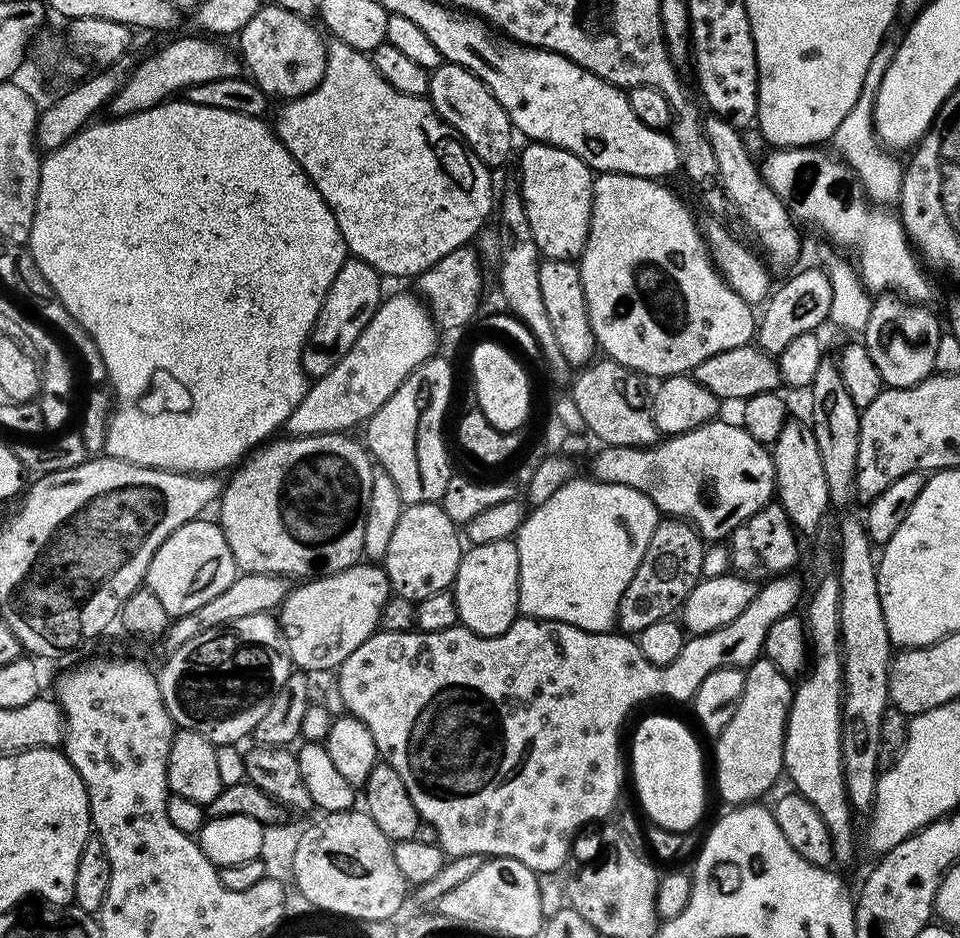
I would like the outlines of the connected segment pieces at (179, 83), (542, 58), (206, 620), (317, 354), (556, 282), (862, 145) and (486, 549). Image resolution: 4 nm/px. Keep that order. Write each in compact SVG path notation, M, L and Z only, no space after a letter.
M200 34L195 35L180 36L157 52L150 53L145 60L141 59L110 101L110 109L112 108L113 112L111 115L119 118L131 116L133 112L147 112L155 104L165 103L169 98L183 93L185 88L198 82L218 82L218 78L234 78L241 75L242 61L235 51L227 52L220 45L223 43Z
M504 38L504 92L508 92L508 100L500 105L510 118L513 129L520 132L529 141L538 144L549 144L555 148L566 150L597 173L617 172L631 176L647 176L649 178L668 178L671 172L679 173L682 165L680 151L667 131L650 130L650 126L642 126L642 121L630 110L627 95L616 85L590 74L582 66L568 60L557 52L547 52L545 48L529 48L526 44L518 44Z
M240 572L234 578L234 582L230 582L226 590L222 590L222 594L210 598L210 602L205 602L203 606L198 606L198 610L190 610L190 614L175 617L168 625L166 640L169 640L172 648L180 648L186 642L190 642L190 638L211 628L223 628L225 624L234 622L237 618L247 618L250 614L263 612L275 613L293 587L293 581L287 576Z
M345 259L342 270L334 274L334 282L330 282L330 290L322 302L322 310L318 310L318 318L312 327L312 335L304 347L300 361L304 367L304 375L309 378L319 378L330 374L340 359L358 342L358 334L366 330L370 318L380 309L382 277L364 260Z
M541 259L538 282L542 285L542 303L550 318L550 327L558 337L559 349L566 362L572 366L583 366L597 355L598 345L594 330L590 326L590 314L586 310L586 294L582 290L582 274L579 263L571 260Z
M883 51L876 52L870 62L870 70L866 70L866 82L862 82L862 90L858 94L858 102L842 118L842 126L832 135L831 143L836 144L835 151L854 169L859 181L864 186L865 193L877 205L892 206L899 201L902 182L904 181L905 165L895 160L893 153L880 143L876 136L876 127L872 121L876 91L884 77L886 56Z
M515 539L486 542L469 547L458 566L452 596L458 606L458 621L479 636L497 636L510 630L520 611L520 563Z

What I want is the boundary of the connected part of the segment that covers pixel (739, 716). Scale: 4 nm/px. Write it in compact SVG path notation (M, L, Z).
M755 660L743 669L742 698L734 718L715 737L716 788L728 806L759 801L784 772L784 735L792 705L793 681L774 662Z

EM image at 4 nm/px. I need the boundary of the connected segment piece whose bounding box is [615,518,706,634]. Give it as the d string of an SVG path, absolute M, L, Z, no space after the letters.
M661 518L656 523L654 534L650 534L650 546L646 546L646 554L642 554L642 562L638 562L638 570L634 570L634 578L630 578L630 586L626 586L626 594L622 594L615 627L624 634L638 634L646 630L646 626L654 622L662 622L673 614L679 613L690 590L694 590L694 586L702 578L702 558L705 547L704 537L687 520Z

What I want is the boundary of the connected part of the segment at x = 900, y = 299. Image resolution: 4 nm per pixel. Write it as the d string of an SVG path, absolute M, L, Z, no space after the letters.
M880 294L873 299L870 322L866 322L862 343L878 366L889 388L909 388L936 372L934 353L942 335L934 313L920 302L909 302L900 294Z

